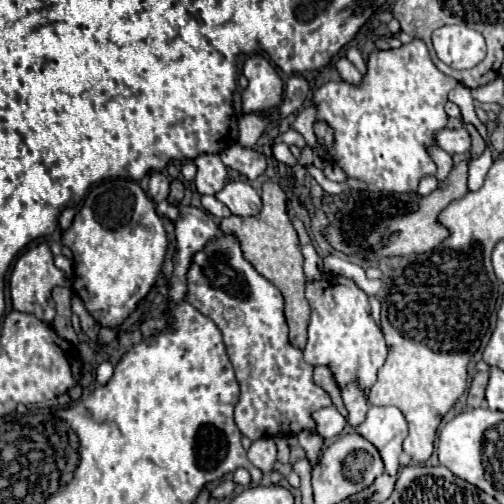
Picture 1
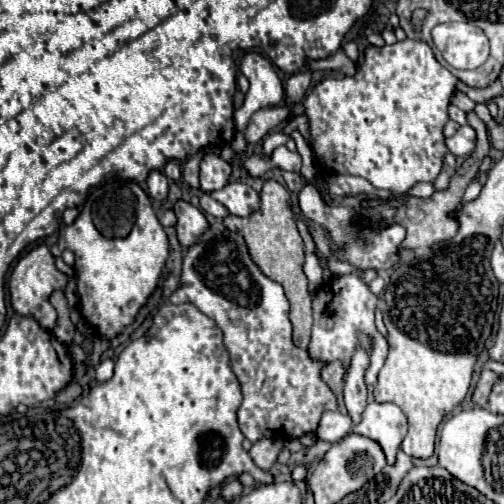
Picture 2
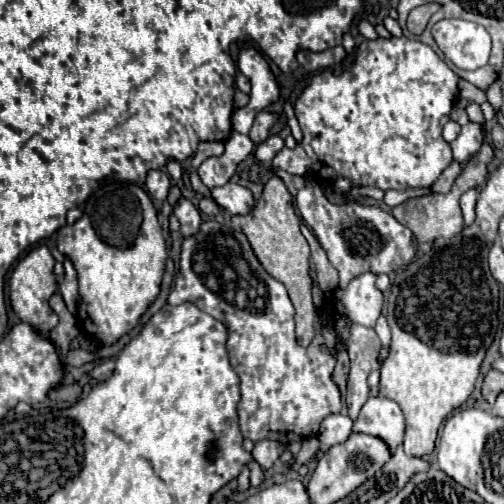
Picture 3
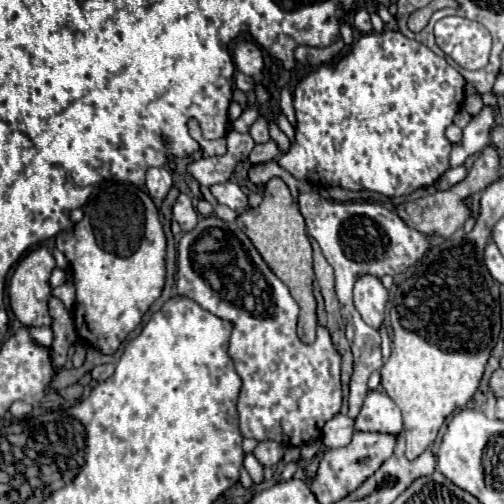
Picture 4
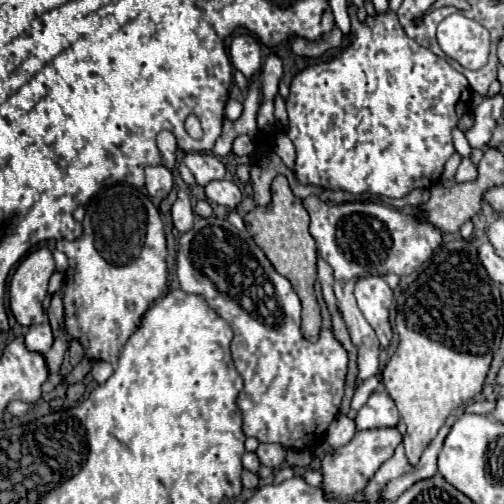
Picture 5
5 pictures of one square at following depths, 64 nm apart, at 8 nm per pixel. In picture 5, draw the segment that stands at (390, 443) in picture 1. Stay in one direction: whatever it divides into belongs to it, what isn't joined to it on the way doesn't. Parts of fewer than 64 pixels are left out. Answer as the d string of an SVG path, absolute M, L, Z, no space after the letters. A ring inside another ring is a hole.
M374 392L368 402L358 410L356 416L356 428L368 430L368 428L388 428L398 424L398 408L396 402L386 392Z

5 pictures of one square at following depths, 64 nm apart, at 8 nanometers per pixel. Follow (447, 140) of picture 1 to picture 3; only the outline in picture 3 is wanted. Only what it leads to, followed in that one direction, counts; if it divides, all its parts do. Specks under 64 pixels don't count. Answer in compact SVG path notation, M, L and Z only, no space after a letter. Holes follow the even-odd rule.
M476 122L462 126L462 132L458 134L458 138L450 142L456 162L466 162L472 154L480 150L482 144L484 144L484 130L482 130L482 124L476 124Z

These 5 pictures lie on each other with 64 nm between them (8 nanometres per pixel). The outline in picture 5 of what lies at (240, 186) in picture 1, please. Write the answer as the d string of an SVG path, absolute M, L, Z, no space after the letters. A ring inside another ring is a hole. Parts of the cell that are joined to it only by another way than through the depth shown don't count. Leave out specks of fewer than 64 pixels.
M212 180L210 184L204 186L206 198L210 204L220 204L220 206L228 206L228 208L236 208L242 200L240 188L236 186L236 182L232 180Z

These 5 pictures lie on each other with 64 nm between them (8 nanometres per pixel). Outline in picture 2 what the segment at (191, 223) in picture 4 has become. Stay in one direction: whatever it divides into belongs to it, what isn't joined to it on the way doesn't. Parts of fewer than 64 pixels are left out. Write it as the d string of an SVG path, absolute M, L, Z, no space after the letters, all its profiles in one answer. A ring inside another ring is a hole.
M178 200L174 204L174 212L178 216L176 232L178 232L180 244L182 246L194 244L200 238L200 232L204 232L204 228L208 228L204 214L200 212L200 208L196 208L196 206L192 206L190 202L184 202L184 200Z

